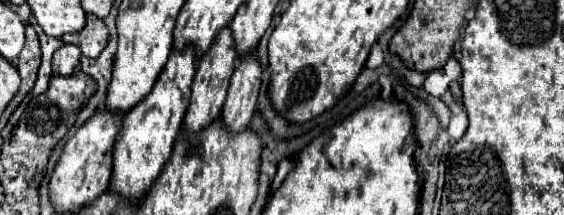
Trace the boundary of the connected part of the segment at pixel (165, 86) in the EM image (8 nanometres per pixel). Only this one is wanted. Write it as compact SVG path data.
M171 53L151 93L139 105L135 105L131 113L125 113L123 127L113 149L113 175L109 181L109 189L129 199L141 199L151 189L153 181L171 155L177 133L181 131L181 123L189 105L195 65L197 61L195 57L191 57L191 53Z

